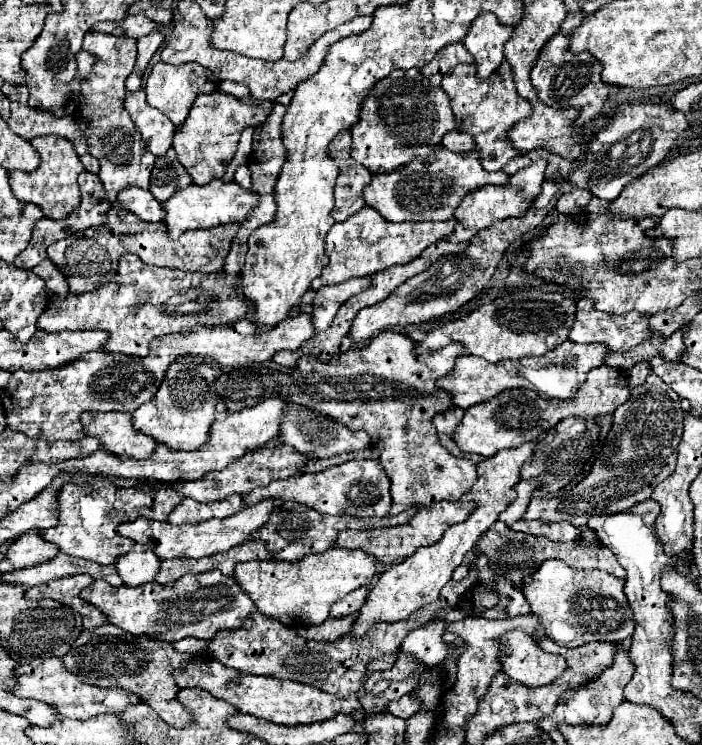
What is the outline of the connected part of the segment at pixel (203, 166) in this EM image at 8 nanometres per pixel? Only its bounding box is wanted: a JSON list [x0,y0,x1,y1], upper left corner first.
[173,93,273,185]

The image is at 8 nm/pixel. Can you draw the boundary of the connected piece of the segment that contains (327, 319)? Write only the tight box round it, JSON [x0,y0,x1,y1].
[311,277,369,331]

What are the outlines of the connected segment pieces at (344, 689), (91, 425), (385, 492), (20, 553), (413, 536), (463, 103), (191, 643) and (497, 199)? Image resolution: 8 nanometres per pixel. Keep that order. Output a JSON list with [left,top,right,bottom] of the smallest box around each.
[[209,565,477,713],[81,413,155,457],[243,459,391,517],[5,533,59,569],[335,501,475,563],[441,61,531,171],[173,637,207,655],[445,159,547,243]]

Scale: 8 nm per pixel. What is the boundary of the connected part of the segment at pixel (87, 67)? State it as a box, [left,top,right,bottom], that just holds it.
[77,51,95,79]

